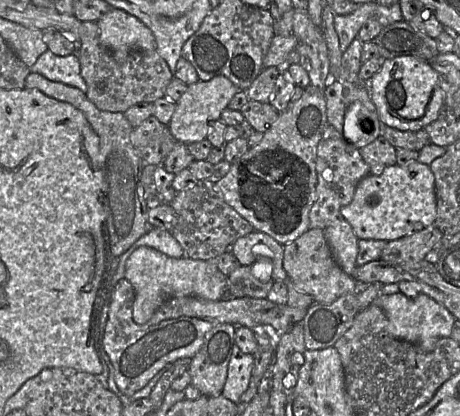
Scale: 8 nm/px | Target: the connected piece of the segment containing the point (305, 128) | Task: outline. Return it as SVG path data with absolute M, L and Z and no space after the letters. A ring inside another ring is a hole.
M309 85L301 98L294 103L289 102L288 107L281 113L271 104L255 100L248 100L240 111L253 129L264 133L264 136L257 145L249 148L243 156L231 164L228 173L214 183L214 190L246 219L254 230L266 233L278 243L286 245L310 228L309 214L316 201L317 147L328 125L324 92Z

